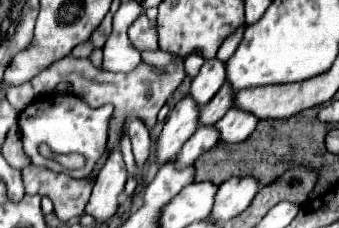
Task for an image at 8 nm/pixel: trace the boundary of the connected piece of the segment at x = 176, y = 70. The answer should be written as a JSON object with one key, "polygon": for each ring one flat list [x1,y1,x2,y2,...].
{"polygon":[[66,56,58,62,50,64,48,68,44,68,38,76,34,76,32,86,34,86,36,94,50,94,50,92,54,92,54,88,60,80,66,80,66,82,74,84,74,94,78,94,82,100,86,100,92,108,98,108,102,104,112,104,114,114,110,118,110,136,108,136,108,154,110,154,114,148,120,146,120,136,124,132,124,126,128,126,132,120,140,120,148,128,154,128,158,110,166,104,168,96,178,88,178,84,184,80,184,76,186,76,184,64,180,64,180,62,162,66,162,68,142,62,140,66,136,66,136,70,132,70,128,74,108,74,108,72,96,70,88,58]]}

